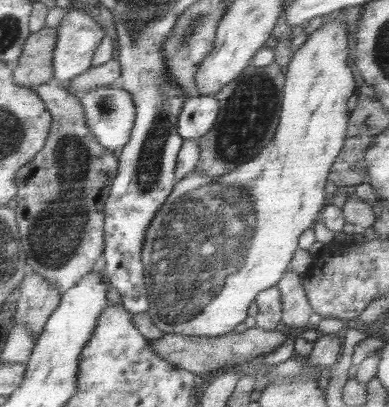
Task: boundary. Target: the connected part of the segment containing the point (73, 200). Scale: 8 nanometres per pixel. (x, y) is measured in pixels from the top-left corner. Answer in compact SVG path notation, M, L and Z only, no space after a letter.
M54 83L38 87L38 94L45 100L54 116L53 131L44 150L18 175L17 220L21 227L24 248L29 251L27 267L41 273L59 285L66 293L76 287L96 265L106 251L106 206L113 185L121 171L120 153L112 151L98 141L86 121L86 109L81 99L72 94L67 83Z

